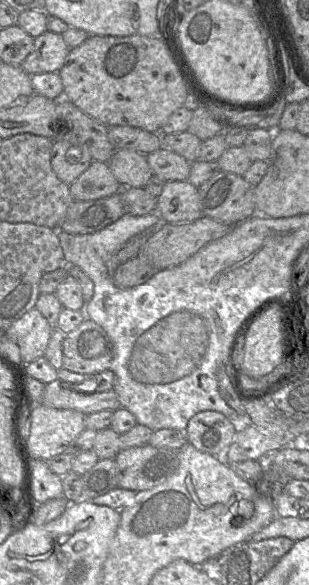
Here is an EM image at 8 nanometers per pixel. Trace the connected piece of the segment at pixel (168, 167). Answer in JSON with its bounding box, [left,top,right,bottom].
[145,147,191,182]

